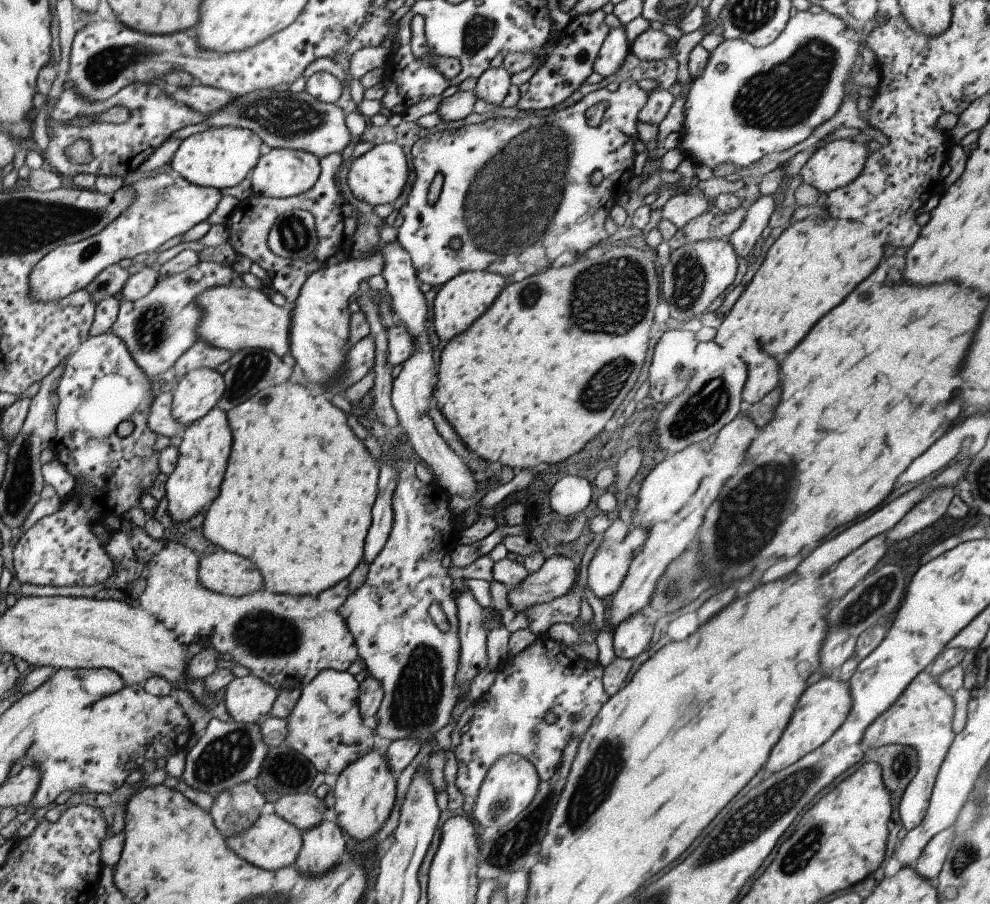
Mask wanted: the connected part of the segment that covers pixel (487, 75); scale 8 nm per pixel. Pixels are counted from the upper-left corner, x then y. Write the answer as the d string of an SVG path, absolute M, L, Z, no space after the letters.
M500 65L497 68L485 69L477 78L473 94L494 107L501 106L511 82L509 74Z

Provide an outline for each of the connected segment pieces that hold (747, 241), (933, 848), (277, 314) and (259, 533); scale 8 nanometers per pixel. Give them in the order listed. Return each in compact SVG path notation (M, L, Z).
M760 195L750 202L747 212L737 227L726 238L733 247L733 252L740 258L748 259L751 248L759 238L763 228L767 226L769 216L776 209L772 195Z
M945 828L938 832L925 844L925 848L921 851L919 858L912 865L913 870L917 872L917 876L925 878L925 880L935 881L937 873L941 870L949 844L953 840L953 828Z
M216 286L203 290L195 296L195 306L203 310L201 324L197 324L197 340L211 344L213 348L223 348L237 352L242 348L261 348L273 352L281 358L289 352L289 314L291 306L277 306L268 299L266 290L257 290L249 287L233 288L233 286Z
M294 373L293 377L287 381L261 390L245 400L245 402L230 408L225 416L227 416L227 424L232 438L228 461L226 462L227 470L225 470L225 476L223 476L217 498L203 512L201 525L203 536L219 550L235 552L235 554L251 560L257 566L257 570L261 572L261 576L263 576L265 590L275 592L275 594L297 594L297 596L309 594L309 596L317 596L325 588L331 588L339 580L348 578L347 576L353 572L353 568L362 561L363 554L361 552L363 552L365 532L367 532L370 525L369 510L371 510L377 496L379 462L369 455L361 440L353 434L353 431L346 423L346 414L331 404L326 394L317 394L315 396L310 394L305 388L303 376L300 373Z

